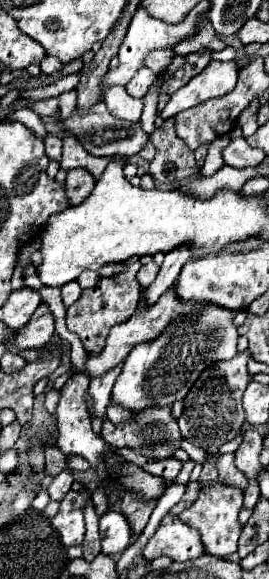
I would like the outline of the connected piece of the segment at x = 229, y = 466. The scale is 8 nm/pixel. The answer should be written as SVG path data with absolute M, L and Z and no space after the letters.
M222 455L218 459L218 473L220 473L220 479L222 483L232 483L232 485L238 485L238 487L248 487L248 477L236 469L236 465L232 463L232 457L230 455Z

